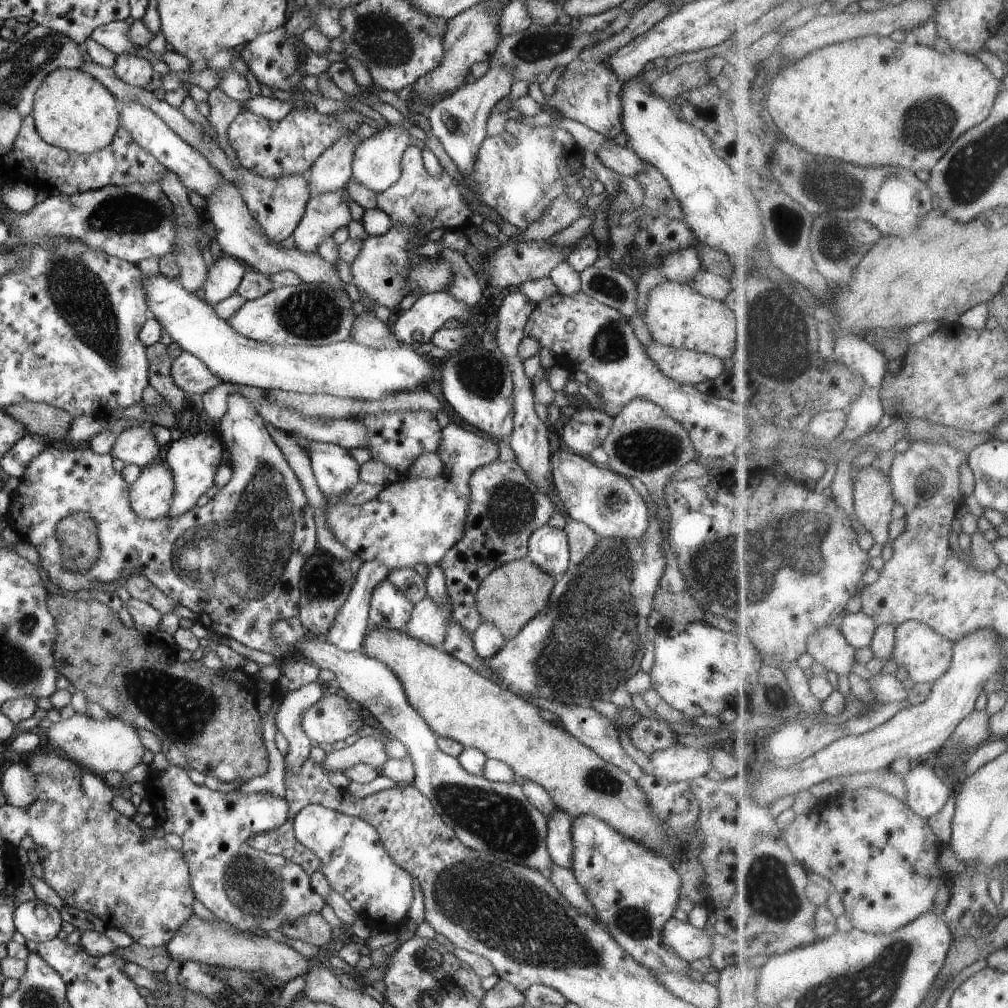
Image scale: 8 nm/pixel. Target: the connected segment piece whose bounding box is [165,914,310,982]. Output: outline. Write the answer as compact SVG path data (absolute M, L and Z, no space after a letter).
M192 914L192 918L165 946L171 959L180 963L194 961L209 966L230 966L230 968L246 970L246 972L256 972L256 974L260 972L260 974L266 974L268 978L276 978L282 982L304 976L306 970L310 968L308 960L289 945L286 946L282 938L278 937L278 944L276 944L276 936L260 937L257 933L238 930L220 919L212 920L212 922L200 920L195 914Z

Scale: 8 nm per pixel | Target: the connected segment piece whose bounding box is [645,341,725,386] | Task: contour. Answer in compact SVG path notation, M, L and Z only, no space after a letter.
M654 341L646 345L645 350L664 376L680 384L696 386L714 380L724 372L723 360L706 353L677 349Z

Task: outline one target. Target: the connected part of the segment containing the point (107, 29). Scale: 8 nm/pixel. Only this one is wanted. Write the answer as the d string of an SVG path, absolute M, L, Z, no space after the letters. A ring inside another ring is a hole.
M114 21L110 24L98 26L89 37L116 56L120 56L130 54L130 52L139 48L136 44L132 44L128 32L130 30L126 21Z

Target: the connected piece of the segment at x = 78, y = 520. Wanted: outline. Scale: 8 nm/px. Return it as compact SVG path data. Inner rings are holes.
M71 512L56 524L56 536L62 540L62 564L70 572L86 572L98 560L100 543L98 524L84 512Z

